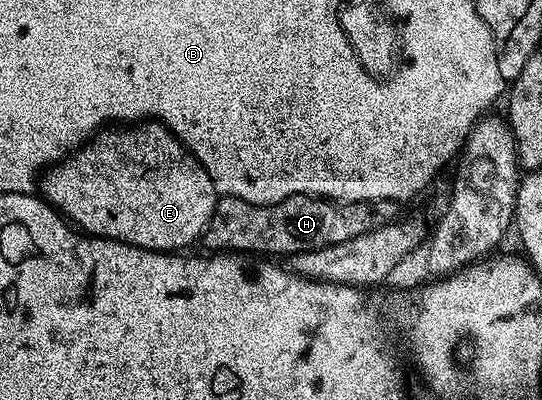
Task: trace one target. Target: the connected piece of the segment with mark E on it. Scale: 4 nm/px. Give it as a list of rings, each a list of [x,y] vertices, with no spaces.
[[[143,121],[134,129],[103,129],[90,140],[89,145],[84,145],[78,151],[67,156],[61,163],[54,164],[42,172],[41,175],[42,198],[45,199],[56,211],[62,213],[78,230],[104,239],[116,239],[122,243],[128,243],[130,247],[144,247],[150,251],[170,251],[172,253],[182,252],[190,243],[198,244],[204,231],[207,230],[209,221],[213,217],[213,209],[217,192],[209,173],[194,159],[179,142],[179,138],[158,121]]]

